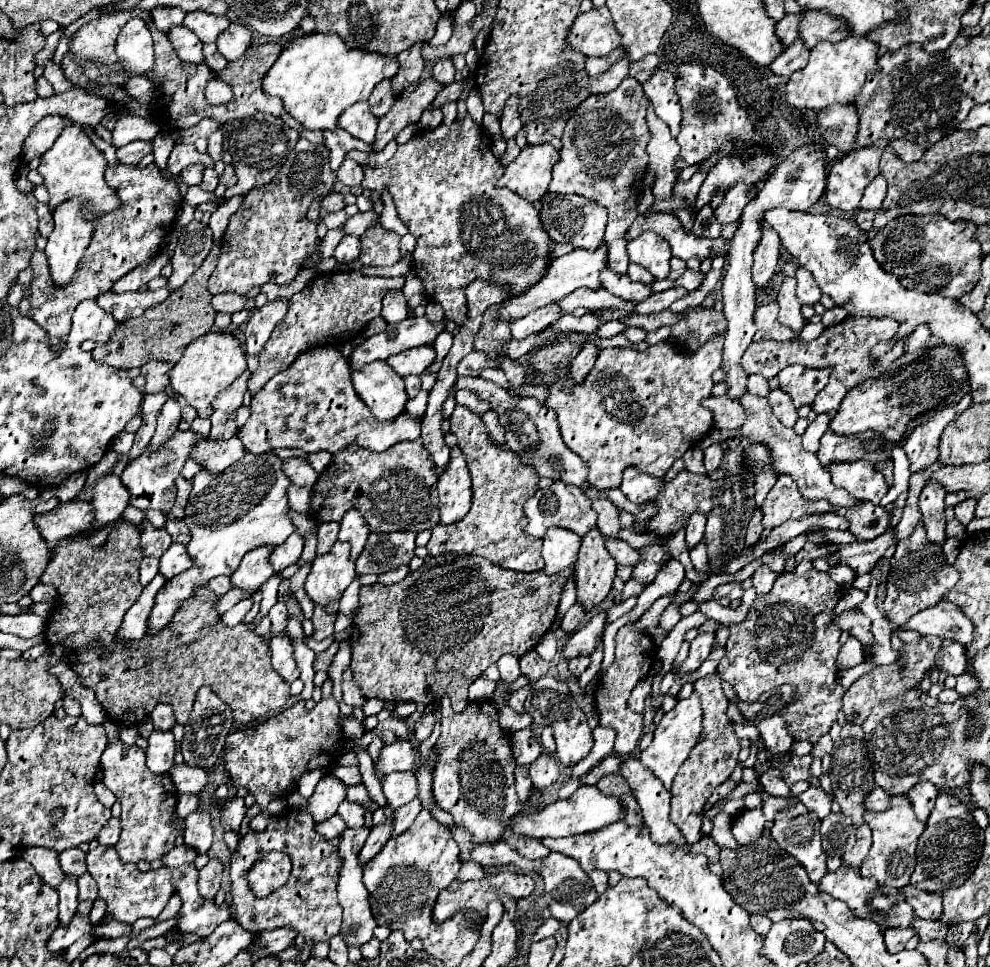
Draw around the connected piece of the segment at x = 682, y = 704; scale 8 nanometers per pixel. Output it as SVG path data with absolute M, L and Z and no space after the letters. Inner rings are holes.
M692 692L690 698L686 700L678 700L674 710L666 712L660 720L660 724L654 730L654 740L652 744L640 754L640 762L644 766L648 766L662 782L666 788L670 788L678 768L682 766L682 762L688 758L690 750L696 746L698 738L702 732L702 708L700 708L700 698L698 692Z

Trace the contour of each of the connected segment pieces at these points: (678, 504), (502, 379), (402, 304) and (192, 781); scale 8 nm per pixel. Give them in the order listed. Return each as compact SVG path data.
M682 470L674 480L670 480L664 490L658 494L656 502L658 502L658 514L654 518L650 518L650 532L652 534L670 534L674 536L680 528L686 526L686 518L690 518L690 514L700 512L700 514L710 514L712 510L712 486L714 480L706 474L690 474L688 470Z
M486 368L486 370L482 370L482 372L480 372L480 376L482 376L482 378L486 378L486 380L496 382L498 386L502 386L502 388L506 388L506 390L510 390L508 380L506 380L506 376L504 376L504 372L502 372L500 368Z
M390 290L390 294L386 294L382 300L382 318L388 324L394 324L404 320L406 316L408 316L408 306L402 290Z
M174 766L170 770L170 778L172 778L178 794L200 796L208 784L208 774L202 768L190 768L190 766Z

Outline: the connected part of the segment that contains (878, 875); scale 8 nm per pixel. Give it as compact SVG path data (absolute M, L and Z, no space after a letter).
M892 796L890 808L884 812L866 812L864 822L872 830L872 848L862 862L860 874L864 878L876 878L878 886L890 886L890 888L902 888L910 884L910 876L914 872L914 850L918 836L924 832L924 824L918 822L912 804L906 796Z

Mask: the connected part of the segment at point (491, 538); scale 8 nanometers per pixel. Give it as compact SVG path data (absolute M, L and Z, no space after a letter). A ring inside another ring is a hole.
M464 406L454 408L450 422L450 430L458 438L458 446L466 456L472 476L472 508L462 520L454 524L436 524L432 528L432 538L426 544L428 554L476 554L488 558L496 566L516 572L542 570L542 542L538 542L536 538L528 538L522 532L526 526L524 502L528 502L538 490L538 472L534 470L534 466L524 466L518 454L514 454L512 450L490 442L490 436L486 434L486 426L480 416L466 410Z

